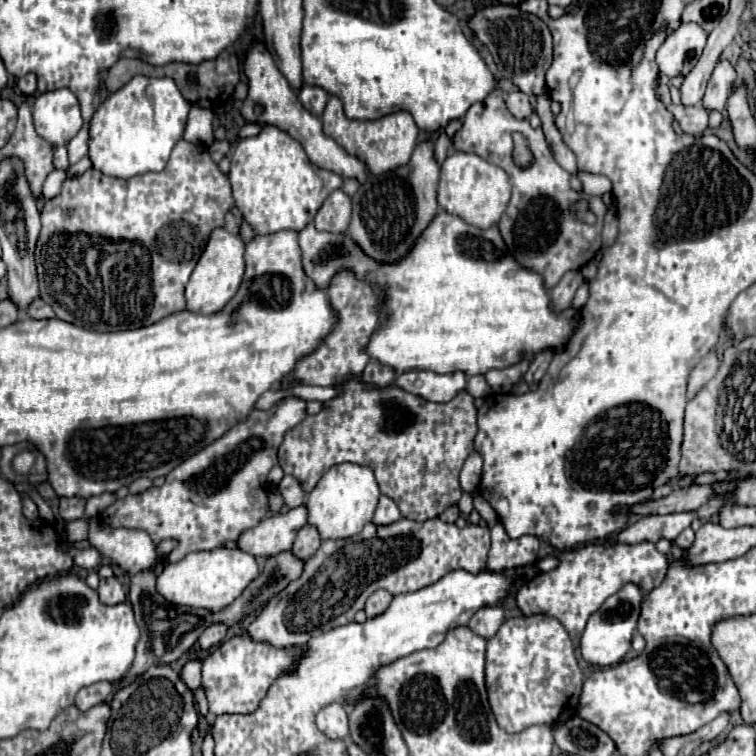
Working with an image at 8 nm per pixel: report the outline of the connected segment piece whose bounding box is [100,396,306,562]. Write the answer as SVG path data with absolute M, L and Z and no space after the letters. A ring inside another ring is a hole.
M296 396L282 398L270 410L252 410L246 422L238 422L238 426L232 426L218 442L212 442L178 464L162 486L152 486L140 494L128 494L116 500L106 508L108 516L102 512L100 522L112 528L146 530L154 542L176 538L180 544L168 554L168 562L178 562L190 552L214 550L236 540L266 516L266 496L258 494L264 494L268 472L278 464L276 450L286 430L294 428L302 418L306 418L306 400ZM248 492L254 496L252 506L248 506Z

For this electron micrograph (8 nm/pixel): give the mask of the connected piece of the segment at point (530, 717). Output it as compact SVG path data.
M552 616L508 618L486 644L488 702L498 726L506 732L522 732L534 724L550 728L566 724L578 712L582 682L572 638Z

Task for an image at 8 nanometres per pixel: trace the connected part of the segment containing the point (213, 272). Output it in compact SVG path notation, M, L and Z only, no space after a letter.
M214 228L210 242L194 266L190 282L186 284L186 302L190 312L214 314L226 306L226 302L236 294L244 276L244 244L238 236L230 234L226 228Z

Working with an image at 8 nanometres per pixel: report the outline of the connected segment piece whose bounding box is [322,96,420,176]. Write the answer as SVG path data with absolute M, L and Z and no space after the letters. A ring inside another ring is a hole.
M330 96L324 114L322 114L322 126L324 134L336 140L348 154L356 154L358 160L362 160L372 176L378 176L382 172L394 170L402 164L406 164L412 156L412 150L416 146L418 138L418 126L410 112L394 112L388 116L382 116L378 120L350 120L344 114L342 102L336 96ZM416 128L416 130L414 130Z

